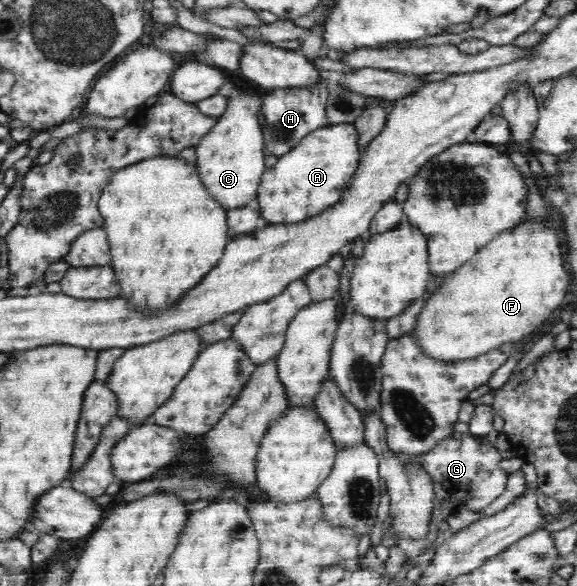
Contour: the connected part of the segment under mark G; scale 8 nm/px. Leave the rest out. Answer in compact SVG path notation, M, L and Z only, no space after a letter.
M453 431L451 436L443 438L435 448L431 448L429 452L425 452L420 459L421 467L431 476L435 482L435 504L436 506L444 506L450 508L450 513L459 512L463 508L479 512L482 508L489 506L491 502L495 502L501 494L505 493L508 473L499 467L499 461L503 460L500 451L495 448L492 443L483 444L478 437L470 432Z

